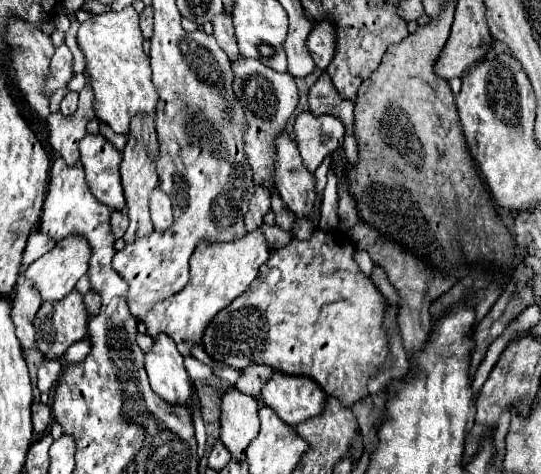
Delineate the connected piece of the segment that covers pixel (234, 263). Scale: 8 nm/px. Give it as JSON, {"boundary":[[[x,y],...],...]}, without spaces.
{"boundary":[[[245,231],[241,239],[233,239],[229,243],[203,241],[193,251],[193,257],[189,261],[191,273],[185,289],[179,291],[179,295],[171,295],[163,303],[157,303],[157,307],[153,307],[153,311],[149,311],[149,315],[145,315],[145,319],[139,321],[147,325],[149,335],[153,335],[155,339],[159,333],[167,333],[171,339],[175,339],[181,355],[191,355],[191,345],[201,345],[203,331],[213,319],[213,315],[217,315],[217,311],[227,307],[235,297],[249,289],[249,285],[257,277],[259,267],[267,261],[267,257],[269,247],[263,231]]]}

